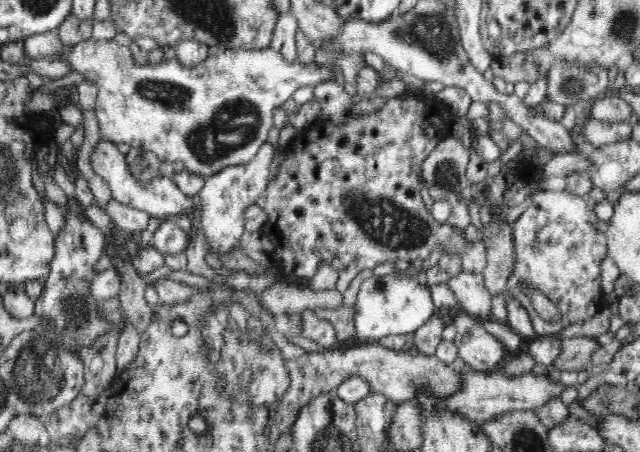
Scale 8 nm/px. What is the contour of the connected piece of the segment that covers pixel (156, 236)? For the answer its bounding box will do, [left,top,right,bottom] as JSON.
[150,218,189,255]

